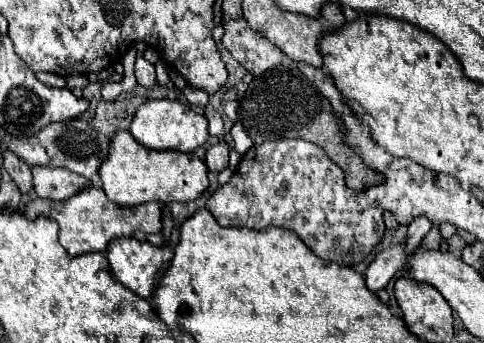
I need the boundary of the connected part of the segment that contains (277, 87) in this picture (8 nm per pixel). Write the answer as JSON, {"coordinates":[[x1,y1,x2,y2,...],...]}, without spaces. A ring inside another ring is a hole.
{"coordinates":[[288,58,280,68,272,68,252,78,246,94,238,102,238,122,244,126,254,144,278,138,302,138,306,142,318,144,328,154,328,158,344,170,346,184,352,192,362,192,368,186,380,184,382,176,362,164,362,158,350,146,346,146,344,132,336,128,336,118,332,114,330,102,298,68,300,64]]}

